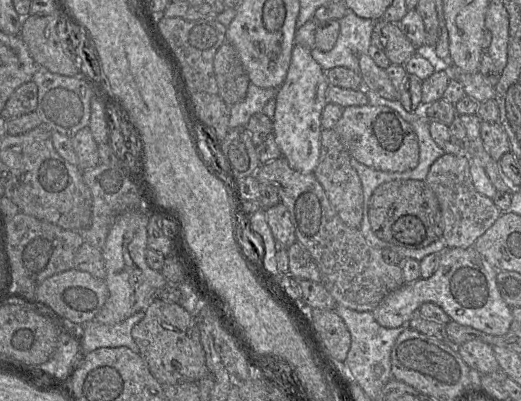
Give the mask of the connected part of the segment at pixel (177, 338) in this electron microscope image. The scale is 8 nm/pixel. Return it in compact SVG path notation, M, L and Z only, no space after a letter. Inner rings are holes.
M152 299L144 317L132 328L131 336L150 373L160 384L198 382L208 374L196 319L179 303Z

